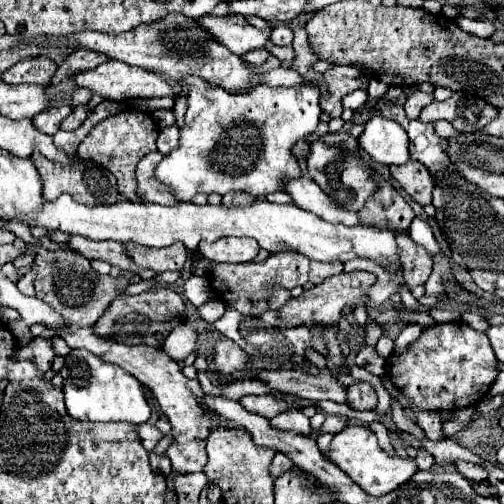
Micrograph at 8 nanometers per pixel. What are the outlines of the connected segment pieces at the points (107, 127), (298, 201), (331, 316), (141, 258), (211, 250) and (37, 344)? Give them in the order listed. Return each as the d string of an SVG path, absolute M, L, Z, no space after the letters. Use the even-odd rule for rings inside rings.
M122 110L120 114L116 116L112 114L104 118L100 124L96 124L92 132L82 140L76 154L82 160L92 160L108 168L118 180L120 194L126 200L140 202L140 198L136 198L136 162L144 154L150 154L156 150L156 138L158 138L158 126L150 114L144 114L140 110Z
M308 178L288 180L286 192L294 198L296 206L308 212L314 212L326 222L344 222L344 226L360 224L358 212L340 210L340 206L336 206L336 202L332 202L332 198L328 198L328 194L324 194L324 190L320 190L320 186L314 180L308 180Z
M342 272L338 276L324 280L322 284L318 284L310 290L304 290L298 298L290 298L278 310L278 316L286 326L300 326L306 322L318 322L318 324L334 326L334 324L338 324L338 320L342 316L344 306L358 308L358 306L364 306L368 302L368 290L374 282L376 282L376 276L370 272L350 272L350 274Z
M128 242L126 254L130 254L132 260L140 268L152 268L156 272L182 270L182 266L186 262L186 248L182 242L176 242L168 248L146 248L146 246Z
M220 238L216 242L200 242L198 252L214 262L252 262L260 246L252 238Z
M44 332L42 336L34 338L28 346L18 348L18 358L20 360L30 360L36 364L40 374L46 374L54 362L54 350L52 350L52 338L58 336L56 332Z

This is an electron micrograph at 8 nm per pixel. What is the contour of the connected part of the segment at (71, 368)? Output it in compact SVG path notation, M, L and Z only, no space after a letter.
M72 350L64 358L60 370L64 378L64 400L68 414L76 420L90 422L136 422L142 424L150 418L152 410L144 398L144 388L136 378L130 378L120 366L106 364L88 350Z

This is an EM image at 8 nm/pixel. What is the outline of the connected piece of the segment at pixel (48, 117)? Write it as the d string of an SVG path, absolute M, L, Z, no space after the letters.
M58 106L58 108L48 108L44 110L44 114L36 114L36 118L32 118L34 126L38 130L42 130L44 134L56 134L60 128L60 122L72 112L72 106Z

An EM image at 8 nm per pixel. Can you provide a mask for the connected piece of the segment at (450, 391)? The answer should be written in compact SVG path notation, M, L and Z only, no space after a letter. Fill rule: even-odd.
M450 322L426 328L406 352L392 354L386 360L386 376L410 400L414 410L454 412L484 400L498 376L496 364L498 360L486 334L476 332L464 322Z

